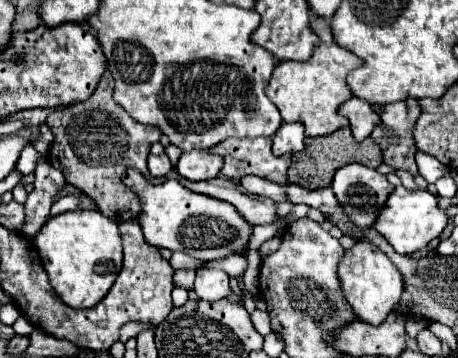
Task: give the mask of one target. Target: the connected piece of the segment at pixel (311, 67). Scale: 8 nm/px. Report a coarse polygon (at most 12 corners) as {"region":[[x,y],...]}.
{"region":[[325,18],[309,28],[307,62],[279,62],[267,96],[305,136],[349,126],[337,108],[361,60],[333,42]]}

